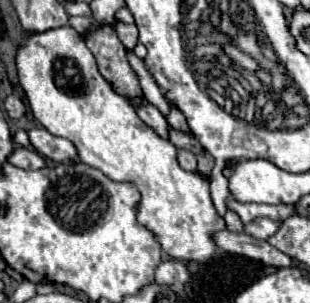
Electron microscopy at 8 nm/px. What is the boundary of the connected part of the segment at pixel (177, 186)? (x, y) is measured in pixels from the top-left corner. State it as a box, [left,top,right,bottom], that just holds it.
[16,25,224,261]

